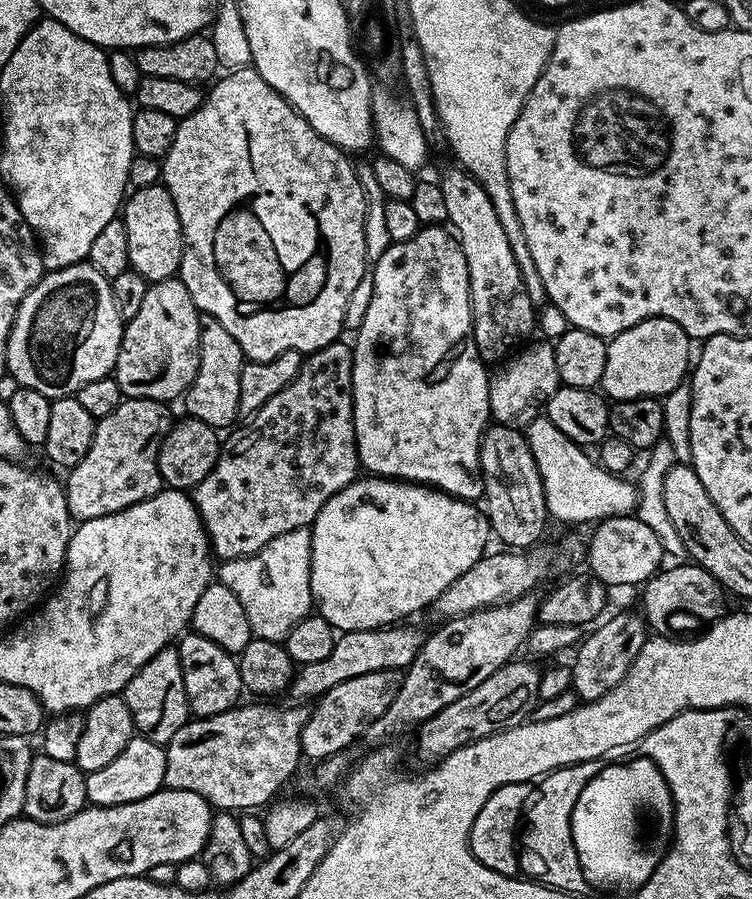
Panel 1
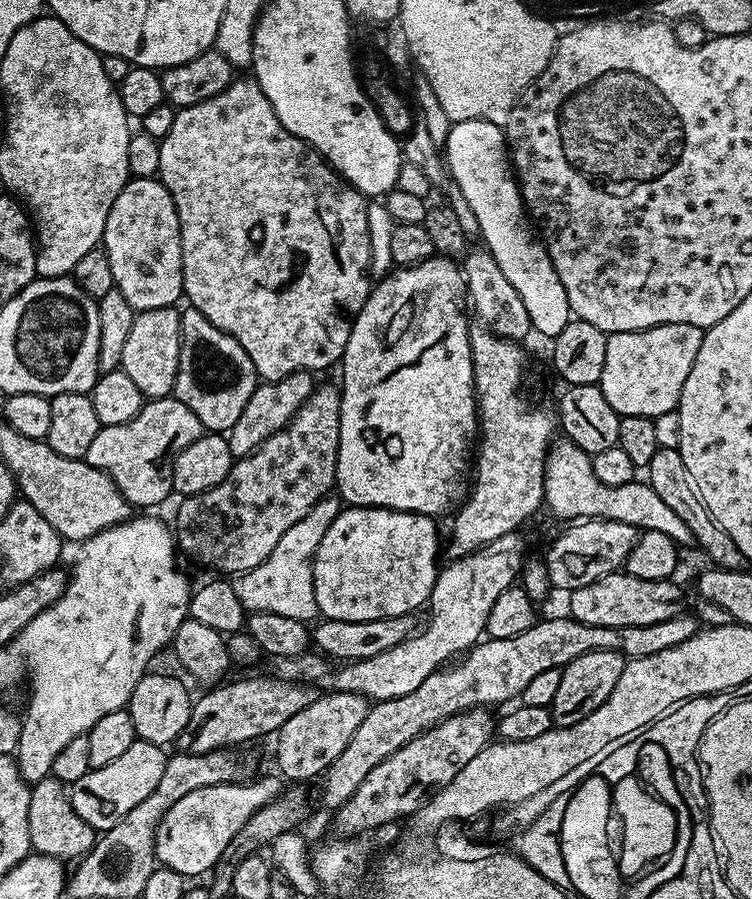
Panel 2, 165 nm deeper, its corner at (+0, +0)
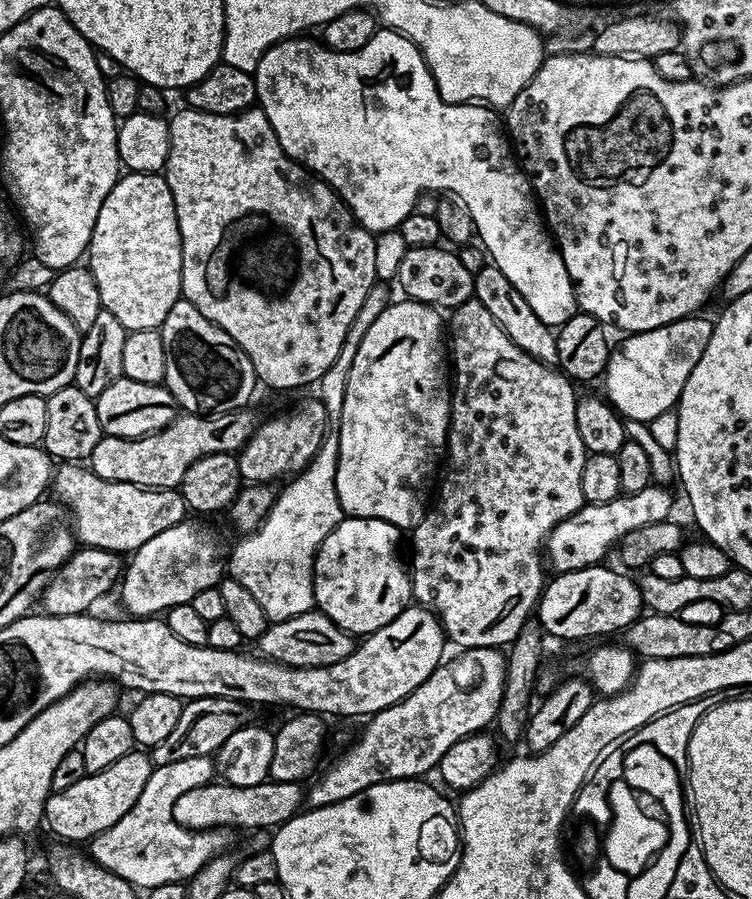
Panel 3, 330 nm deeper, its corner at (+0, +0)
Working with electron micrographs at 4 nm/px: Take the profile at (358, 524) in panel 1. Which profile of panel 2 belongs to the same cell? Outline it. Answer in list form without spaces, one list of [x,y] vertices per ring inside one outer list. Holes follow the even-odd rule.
[[[345,507],[322,534],[322,542],[312,557],[312,577],[316,607],[321,617],[346,622],[370,622],[394,618],[423,609],[436,581],[436,524],[430,516],[395,512],[389,508]]]

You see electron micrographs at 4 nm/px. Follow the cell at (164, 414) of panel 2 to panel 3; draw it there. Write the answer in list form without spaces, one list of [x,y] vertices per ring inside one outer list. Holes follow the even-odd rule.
[[[247,407],[215,414],[180,414],[170,426],[133,440],[101,435],[98,446],[92,451],[90,467],[98,478],[114,482],[130,482],[143,488],[179,489],[182,478],[186,478],[186,470],[190,470],[198,458],[223,452],[236,454],[246,446],[258,423],[258,416],[252,411]]]

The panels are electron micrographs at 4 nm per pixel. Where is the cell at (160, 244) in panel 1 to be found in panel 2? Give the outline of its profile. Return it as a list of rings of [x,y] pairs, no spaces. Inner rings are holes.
[[[132,178],[125,184],[124,188],[118,194],[118,198],[114,198],[114,206],[110,206],[110,214],[106,214],[106,226],[104,227],[104,238],[102,241],[102,247],[106,258],[110,258],[110,274],[114,274],[114,286],[122,294],[122,298],[126,298],[126,302],[130,304],[132,308],[135,308],[137,312],[145,312],[146,310],[158,310],[159,308],[171,308],[177,302],[176,299],[181,299],[184,296],[184,267],[182,266],[182,238],[180,237],[180,223],[178,222],[178,210],[174,206],[174,198],[170,198],[170,190],[166,190],[166,186],[161,184],[159,179],[156,178]]]

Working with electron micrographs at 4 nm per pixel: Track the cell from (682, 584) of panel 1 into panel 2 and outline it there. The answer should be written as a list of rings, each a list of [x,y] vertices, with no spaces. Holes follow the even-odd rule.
[[[621,570],[618,572],[611,572],[606,578],[598,578],[598,582],[590,582],[590,586],[575,588],[567,599],[568,608],[566,608],[566,612],[567,615],[572,617],[572,619],[582,622],[583,624],[589,624],[590,626],[614,626],[615,628],[621,628],[622,626],[650,626],[654,622],[666,622],[666,618],[674,618],[675,616],[681,615],[682,608],[680,608],[680,603],[683,602],[684,596],[680,593],[679,586],[672,580],[647,580],[646,578],[634,578],[627,570]]]

